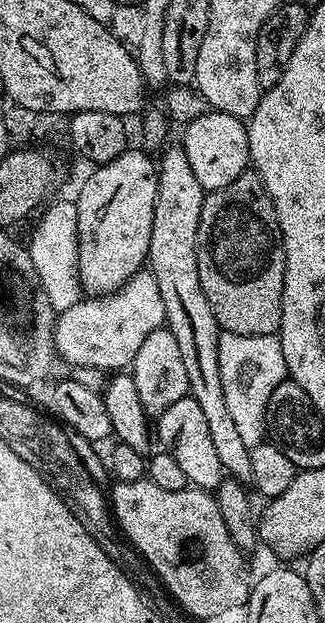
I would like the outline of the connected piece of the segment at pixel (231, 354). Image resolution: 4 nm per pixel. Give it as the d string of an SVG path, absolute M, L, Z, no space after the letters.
M223 332L218 345L218 369L222 373L222 393L226 393L226 409L234 417L234 425L248 447L265 442L268 426L264 420L270 393L285 382L288 375L286 357L282 357L279 334L239 335Z

